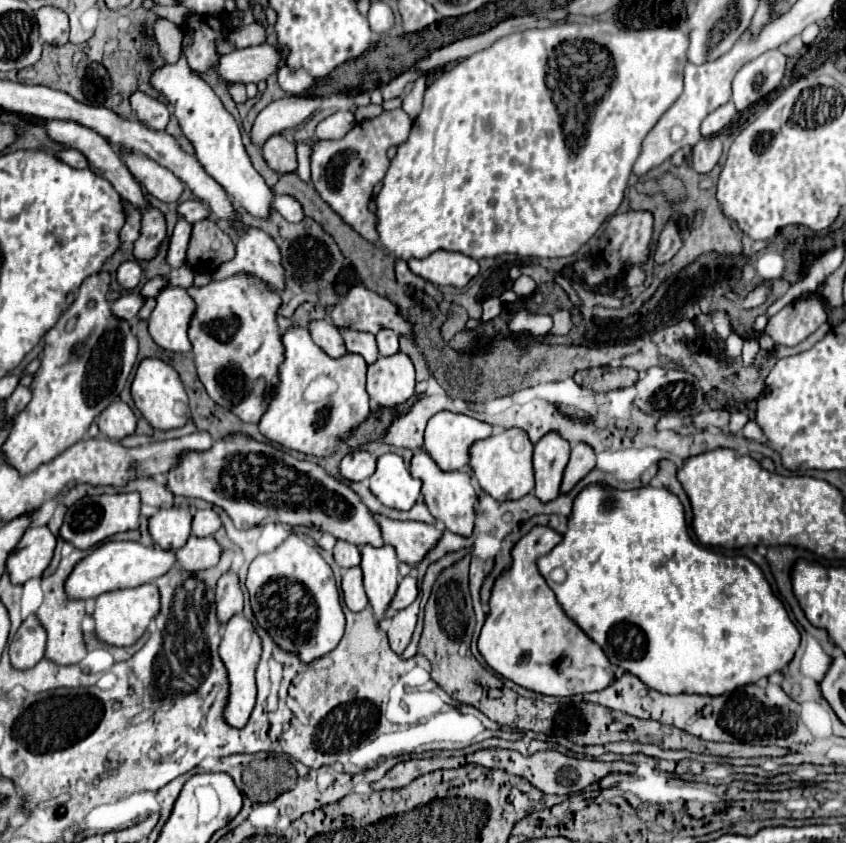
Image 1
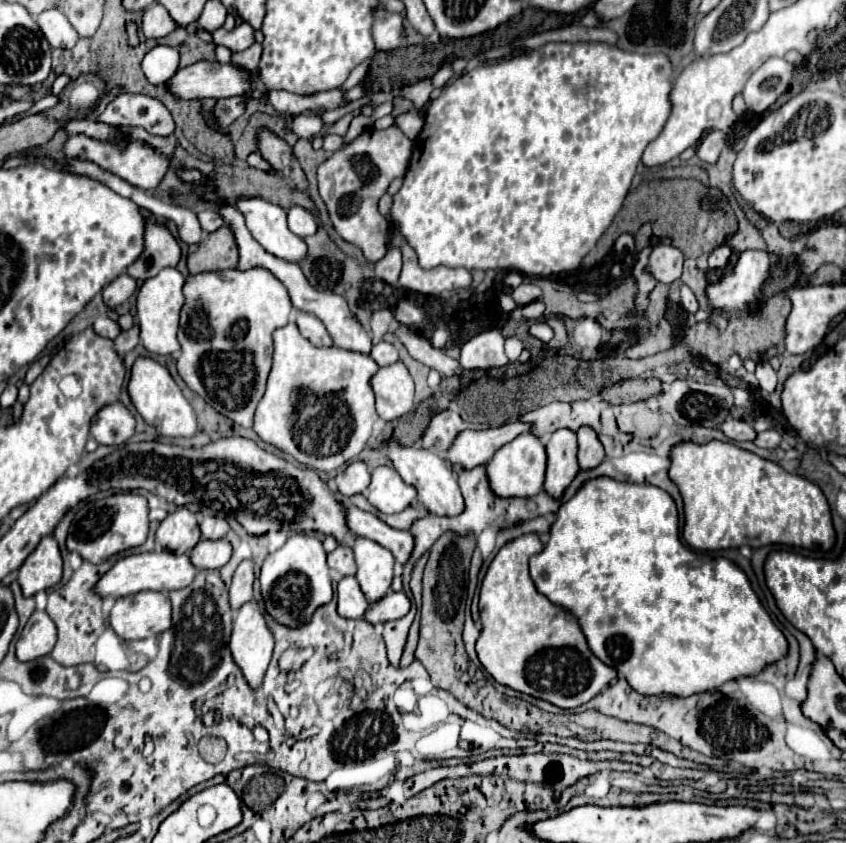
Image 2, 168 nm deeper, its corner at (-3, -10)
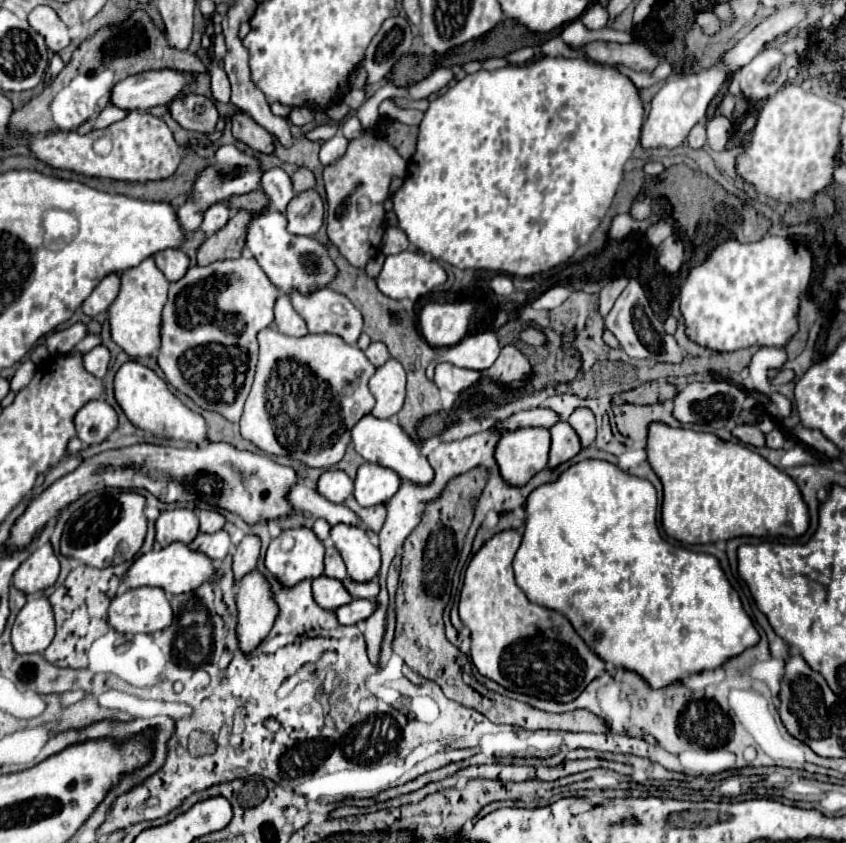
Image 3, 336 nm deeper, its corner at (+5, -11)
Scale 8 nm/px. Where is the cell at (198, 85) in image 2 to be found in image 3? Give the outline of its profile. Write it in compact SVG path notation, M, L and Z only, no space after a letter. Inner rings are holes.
M145 71L119 81L113 87L111 103L129 111L147 111L157 105L169 105L191 83L195 83L195 77L185 71Z

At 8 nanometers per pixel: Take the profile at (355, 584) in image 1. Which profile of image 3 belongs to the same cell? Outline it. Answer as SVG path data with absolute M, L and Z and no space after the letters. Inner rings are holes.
M325 575L313 579L313 597L317 605L321 605L327 611L337 611L339 607L353 601L353 597L339 579L331 579Z

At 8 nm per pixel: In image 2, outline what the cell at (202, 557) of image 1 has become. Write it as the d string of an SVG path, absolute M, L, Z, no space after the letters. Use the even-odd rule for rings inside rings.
M221 538L221 540L201 540L191 550L191 562L199 570L221 568L229 562L229 558L231 558L231 544L225 538Z

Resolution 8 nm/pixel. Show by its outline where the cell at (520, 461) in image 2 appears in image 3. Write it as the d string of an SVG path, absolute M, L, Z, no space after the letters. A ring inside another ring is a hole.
M525 427L505 433L495 447L495 461L503 481L511 487L523 487L547 465L549 431Z

